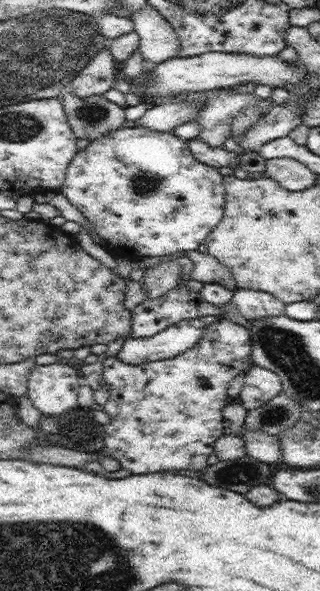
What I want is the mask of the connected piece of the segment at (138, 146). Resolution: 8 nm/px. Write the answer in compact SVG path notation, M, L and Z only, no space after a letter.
M133 126L133 128L117 128L93 142L89 142L85 146L85 150L79 150L71 164L67 166L67 172L65 172L65 182L63 186L57 190L61 192L81 214L83 218L93 226L93 230L97 232L97 236L103 240L105 248L113 254L113 256L119 256L119 258L125 258L125 260L143 260L145 256L169 256L173 252L193 252L193 250L201 250L203 248L203 242L207 238L207 234L219 224L221 216L223 216L223 206L225 206L225 186L223 186L223 176L217 172L217 168L209 166L209 164L201 164L191 152L189 152L189 146L187 142L183 142L181 138L177 138L177 134L173 132L155 132L155 130L149 130L145 126Z

